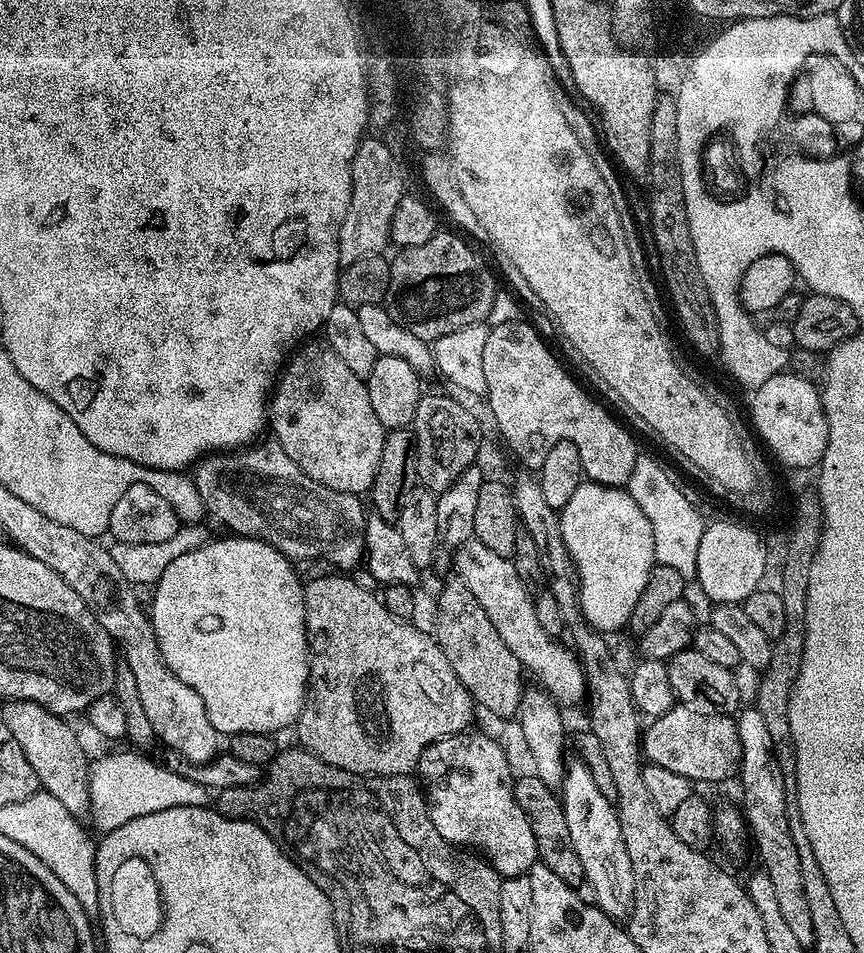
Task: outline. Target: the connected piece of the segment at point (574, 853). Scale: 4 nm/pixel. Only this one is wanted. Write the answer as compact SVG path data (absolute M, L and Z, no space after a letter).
M534 774L517 775L512 785L512 797L522 806L526 818L530 822L530 830L534 830L534 842L539 863L544 864L562 878L570 888L579 889L585 883L582 861L578 859L578 850L574 850L574 842L570 842L570 830L566 826L566 814L560 805L560 797L542 778Z

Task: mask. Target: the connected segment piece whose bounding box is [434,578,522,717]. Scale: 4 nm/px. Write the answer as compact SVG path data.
M452 578L436 600L434 639L442 654L446 654L450 666L454 666L454 674L458 674L462 686L479 707L481 704L486 711L493 712L496 716L515 717L519 713L522 669L518 658L510 654L510 646L502 642L502 634L494 630L494 622L486 618L482 602L478 602L478 598L466 590L459 578Z

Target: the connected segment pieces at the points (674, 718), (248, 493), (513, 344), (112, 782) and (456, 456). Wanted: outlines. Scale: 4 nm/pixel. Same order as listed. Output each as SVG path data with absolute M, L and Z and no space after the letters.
M677 706L655 717L642 732L642 756L647 763L666 766L687 780L716 784L728 780L740 771L742 744L735 719L719 712L698 712L695 708Z
M268 438L265 444L260 443L213 452L196 461L191 478L198 486L198 494L202 494L205 513L213 516L218 523L225 524L229 533L266 542L293 562L325 560L333 564L336 570L355 569L355 564L364 560L366 511L360 505L361 497L351 492L330 490L324 484L314 482L314 478L307 476L296 465L294 458L282 450L275 438Z
M517 318L511 324L503 324L497 328L492 328L489 337L486 338L486 346L483 347L483 373L486 374L486 401L488 400L488 408L492 411L492 416L496 419L496 428L500 431L499 437L511 452L511 455L516 455L522 463L525 464L525 469L538 470L542 466L542 462L546 458L546 454L550 450L550 446L554 446L563 440L574 442L574 446L578 446L578 454L582 454L582 466L584 467L585 477L593 484L605 484L611 488L624 488L630 478L630 470L634 470L634 462L638 455L636 449L636 440L599 404L596 400L591 400L584 393L584 388L556 361L556 356L550 349L544 345L544 340L531 328L528 324L523 324L523 319Z
M128 751L132 752L112 752L101 760L93 759L88 770L88 812L101 833L118 830L118 826L126 826L126 822L134 822L134 818L158 814L158 810L170 810L174 806L203 808L209 803L209 789L163 763L155 764L139 756L136 753L139 751Z
M421 395L414 431L418 438L416 475L422 478L423 487L429 490L449 488L455 477L475 465L482 432L476 428L468 432L468 412L454 397Z

